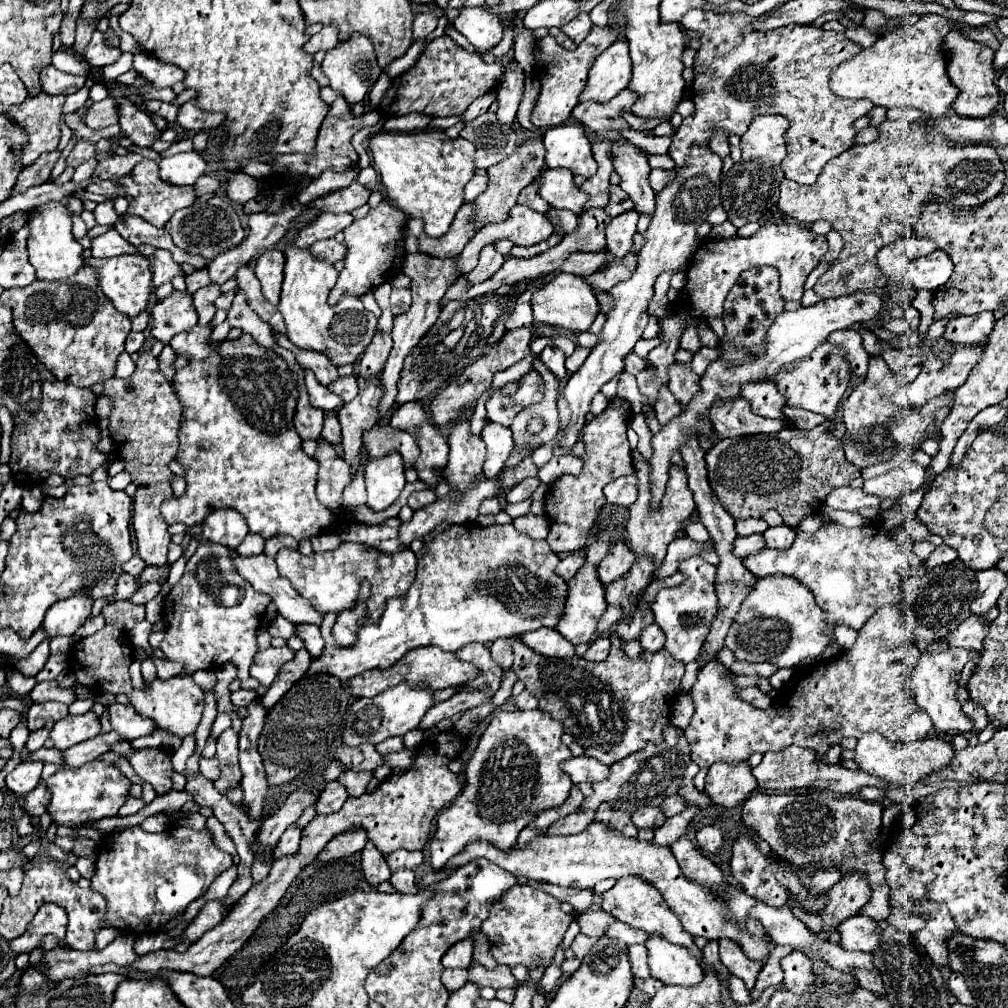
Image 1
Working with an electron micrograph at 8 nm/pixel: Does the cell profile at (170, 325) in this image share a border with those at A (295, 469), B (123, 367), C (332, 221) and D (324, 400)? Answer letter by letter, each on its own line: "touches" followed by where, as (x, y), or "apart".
A: touches (182, 332)
B: apart
C: apart
D: apart

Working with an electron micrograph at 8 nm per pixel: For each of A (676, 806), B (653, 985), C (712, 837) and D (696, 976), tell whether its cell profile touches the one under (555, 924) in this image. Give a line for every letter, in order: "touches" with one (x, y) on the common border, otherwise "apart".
A: apart
B: apart
C: apart
D: apart

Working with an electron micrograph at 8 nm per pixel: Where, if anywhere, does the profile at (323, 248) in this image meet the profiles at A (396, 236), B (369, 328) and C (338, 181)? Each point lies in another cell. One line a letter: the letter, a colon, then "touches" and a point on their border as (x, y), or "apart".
A: touches (347, 249)
B: touches (320, 258)
C: apart

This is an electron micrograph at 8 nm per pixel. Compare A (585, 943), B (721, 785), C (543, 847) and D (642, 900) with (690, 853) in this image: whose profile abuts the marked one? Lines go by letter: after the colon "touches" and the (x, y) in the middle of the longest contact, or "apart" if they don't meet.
A: apart
B: apart
C: touches (687, 876)
D: apart

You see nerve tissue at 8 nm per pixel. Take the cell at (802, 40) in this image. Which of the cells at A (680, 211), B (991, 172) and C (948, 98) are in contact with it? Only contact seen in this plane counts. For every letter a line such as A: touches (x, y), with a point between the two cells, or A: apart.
A: touches (689, 153)
B: touches (820, 172)
C: touches (842, 96)

